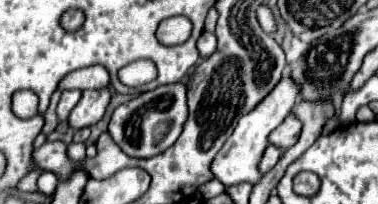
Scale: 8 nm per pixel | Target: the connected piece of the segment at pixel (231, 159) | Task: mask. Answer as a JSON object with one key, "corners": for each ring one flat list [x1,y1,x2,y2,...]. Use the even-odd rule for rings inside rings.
{"corners":[[284,76,280,80,280,84,274,88,274,92,270,92,270,96,266,96,262,100,262,104,258,104,252,112,242,116,234,134,226,140,226,144,222,146,222,150,218,152,218,156,212,162,212,174,224,186,236,186,236,184,242,184,242,182,258,184,258,180,262,180,264,174,260,172,258,164,262,160,262,152,268,146,268,136,290,114,290,108,294,108,296,98,298,98,298,86,288,76]]}

